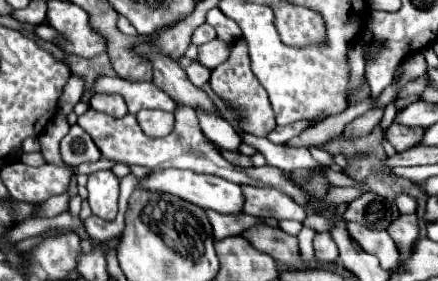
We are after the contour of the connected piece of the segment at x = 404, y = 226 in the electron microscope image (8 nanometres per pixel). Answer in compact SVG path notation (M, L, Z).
M401 215L399 219L395 219L389 229L387 229L393 237L393 241L399 245L401 257L405 257L407 253L411 253L413 243L417 241L419 235L419 227L417 227L417 217L415 215Z

